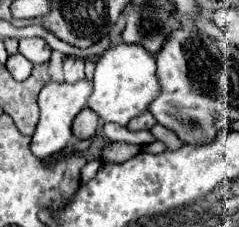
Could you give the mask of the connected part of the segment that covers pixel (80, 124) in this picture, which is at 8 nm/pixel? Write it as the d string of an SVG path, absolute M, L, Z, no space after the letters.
M84 109L80 115L76 115L76 121L72 123L72 133L76 139L90 139L100 129L100 119L92 109Z

